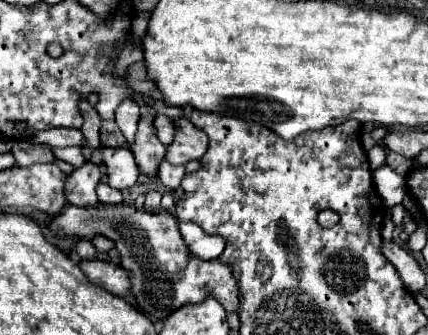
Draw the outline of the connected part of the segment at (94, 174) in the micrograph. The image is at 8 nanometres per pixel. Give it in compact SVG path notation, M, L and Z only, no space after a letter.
M85 163L65 179L65 197L71 205L95 205L95 187L101 179L101 171L95 163Z

